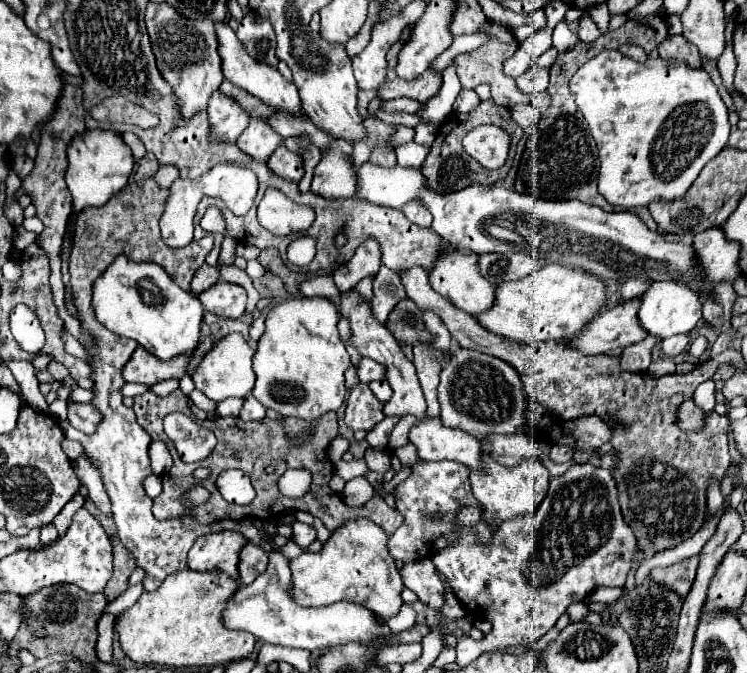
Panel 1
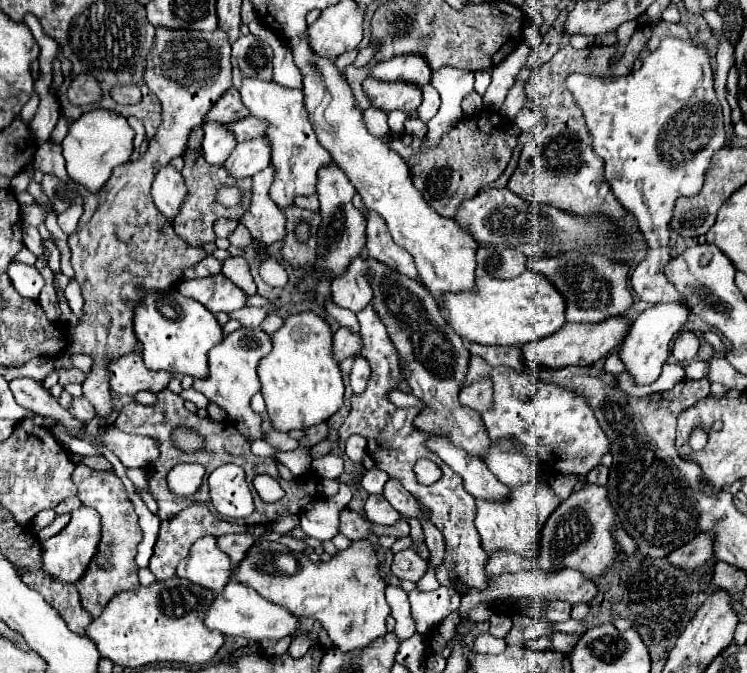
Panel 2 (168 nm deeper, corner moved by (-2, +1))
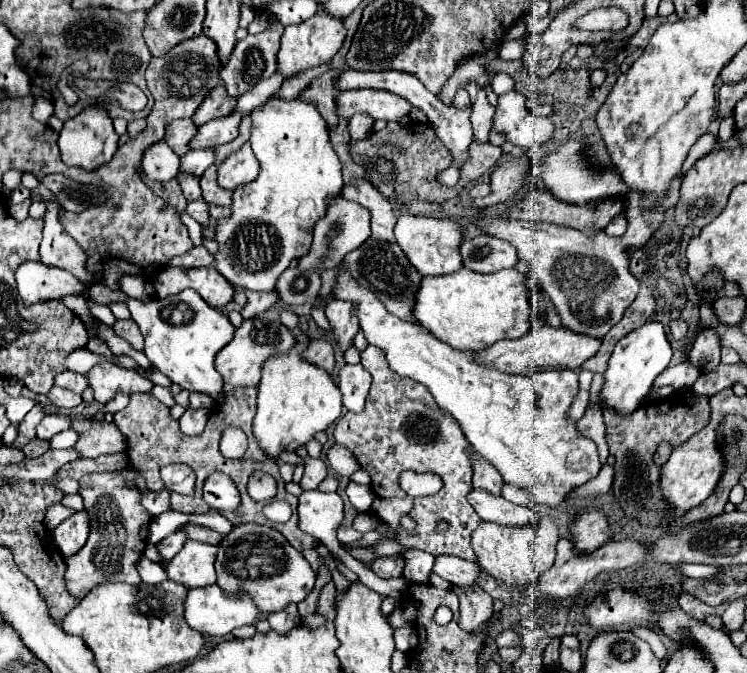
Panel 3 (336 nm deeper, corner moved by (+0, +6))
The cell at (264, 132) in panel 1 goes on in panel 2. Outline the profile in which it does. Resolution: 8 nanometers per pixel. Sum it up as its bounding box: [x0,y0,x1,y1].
[223,138,269,178]

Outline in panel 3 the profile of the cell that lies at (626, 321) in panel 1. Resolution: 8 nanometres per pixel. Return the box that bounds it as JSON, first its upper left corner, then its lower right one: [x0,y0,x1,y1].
[479,325,603,375]

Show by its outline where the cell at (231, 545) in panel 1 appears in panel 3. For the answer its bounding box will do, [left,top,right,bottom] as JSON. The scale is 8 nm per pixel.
[165,541,215,587]

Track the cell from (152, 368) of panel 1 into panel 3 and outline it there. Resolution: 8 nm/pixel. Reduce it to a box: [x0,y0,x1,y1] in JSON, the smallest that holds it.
[87,361,153,403]

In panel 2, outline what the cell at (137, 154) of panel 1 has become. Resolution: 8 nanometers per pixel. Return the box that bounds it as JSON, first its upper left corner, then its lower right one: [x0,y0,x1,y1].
[127,116,145,148]

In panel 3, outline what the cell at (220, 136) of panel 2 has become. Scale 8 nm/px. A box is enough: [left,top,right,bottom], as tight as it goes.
[181,149,215,177]

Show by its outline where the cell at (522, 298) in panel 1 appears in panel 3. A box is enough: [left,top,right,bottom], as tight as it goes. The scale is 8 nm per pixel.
[415,269,543,351]

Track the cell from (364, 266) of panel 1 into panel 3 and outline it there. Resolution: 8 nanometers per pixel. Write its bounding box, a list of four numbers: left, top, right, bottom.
[325,299,359,351]

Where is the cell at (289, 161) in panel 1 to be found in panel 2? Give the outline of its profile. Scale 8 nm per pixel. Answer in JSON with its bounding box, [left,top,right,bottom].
[239,168,285,244]

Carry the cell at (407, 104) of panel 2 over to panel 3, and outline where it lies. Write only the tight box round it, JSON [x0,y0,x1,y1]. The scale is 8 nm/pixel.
[337,89,411,121]

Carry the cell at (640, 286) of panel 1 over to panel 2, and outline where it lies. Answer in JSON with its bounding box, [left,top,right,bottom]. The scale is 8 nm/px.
[567,38,725,308]

